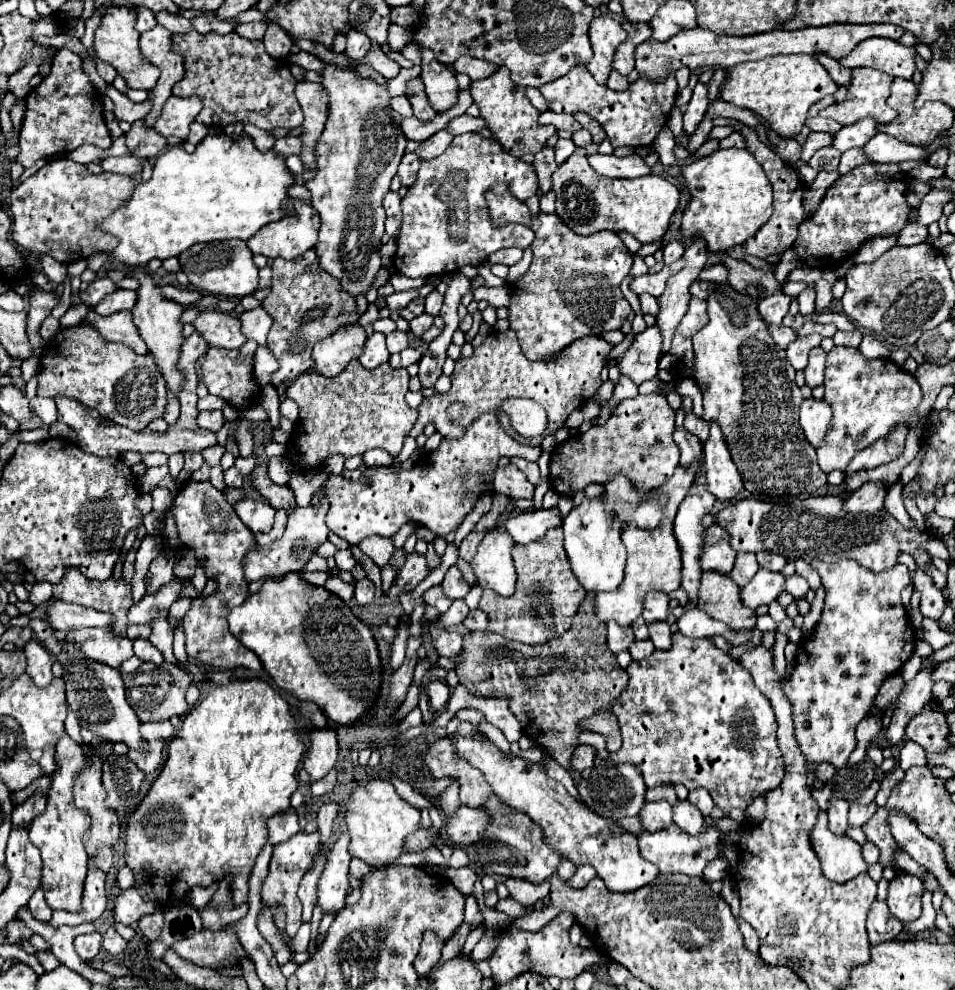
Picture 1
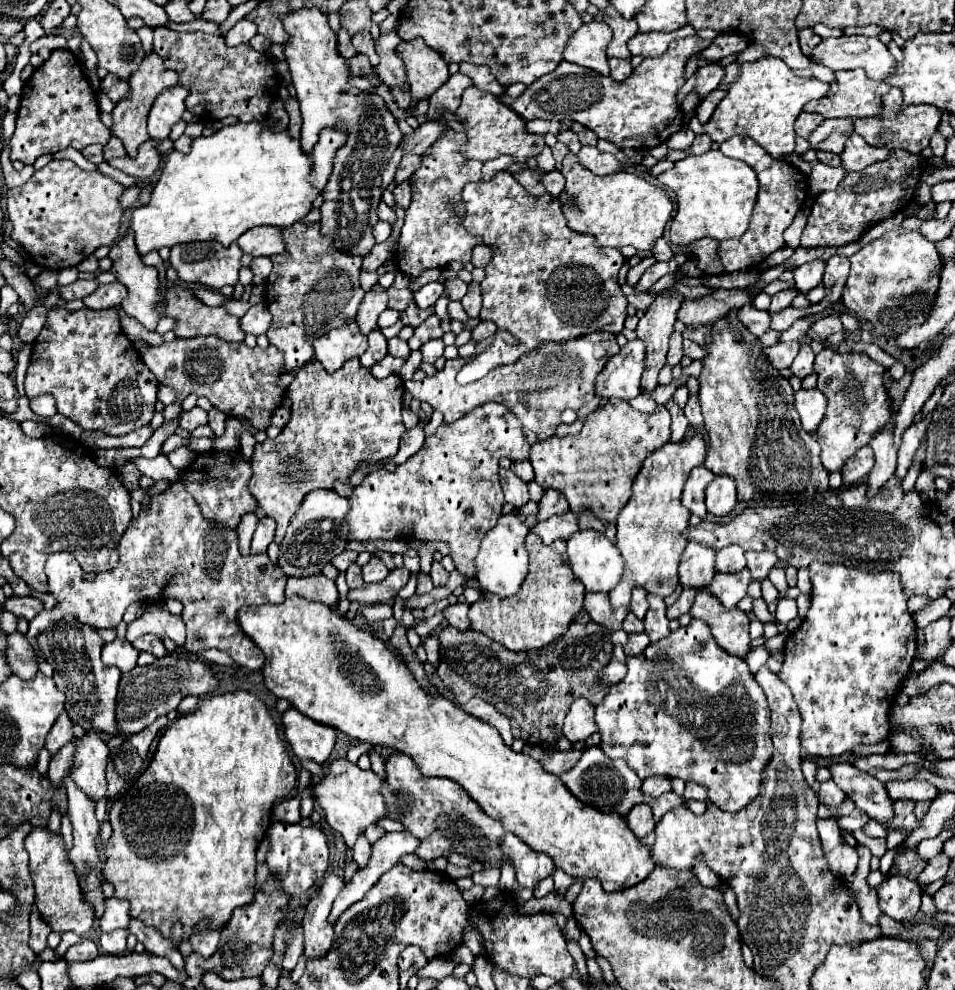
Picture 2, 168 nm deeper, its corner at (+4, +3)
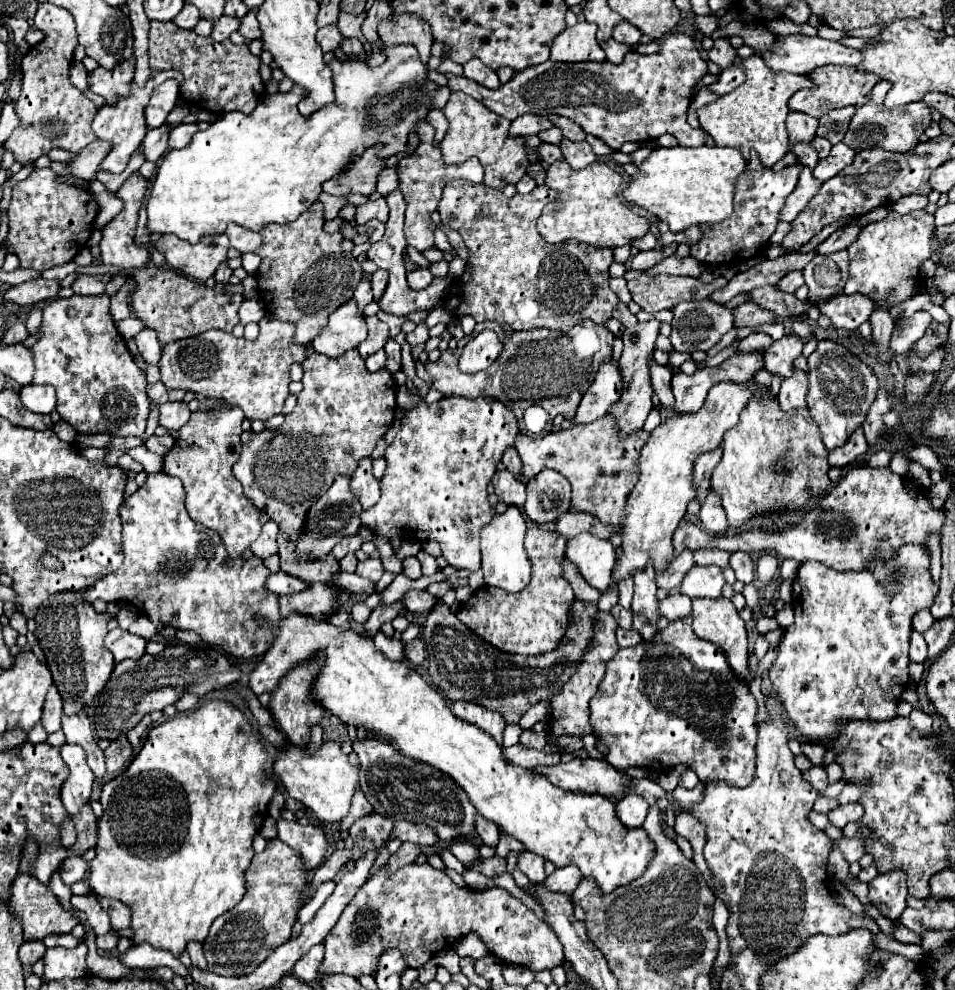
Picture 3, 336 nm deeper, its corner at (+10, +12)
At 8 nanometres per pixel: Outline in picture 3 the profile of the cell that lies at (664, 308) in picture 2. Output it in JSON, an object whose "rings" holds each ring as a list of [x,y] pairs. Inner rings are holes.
{"rings":[[[658,321],[638,323],[636,327],[628,327],[622,335],[624,351],[620,357],[620,375],[622,375],[622,397],[610,407],[610,415],[616,419],[618,437],[628,437],[630,433],[642,429],[648,413],[652,411],[652,385],[650,385],[650,373],[648,373],[648,353],[654,351],[654,341],[658,337]]]}

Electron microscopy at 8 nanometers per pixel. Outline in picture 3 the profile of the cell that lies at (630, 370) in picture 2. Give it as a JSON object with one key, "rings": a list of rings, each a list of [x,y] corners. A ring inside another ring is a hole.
{"rings":[[[606,361],[606,365],[602,365],[602,369],[598,371],[598,377],[582,397],[572,421],[592,423],[600,419],[614,405],[614,401],[618,401],[620,393],[622,393],[622,377],[618,363]]]}

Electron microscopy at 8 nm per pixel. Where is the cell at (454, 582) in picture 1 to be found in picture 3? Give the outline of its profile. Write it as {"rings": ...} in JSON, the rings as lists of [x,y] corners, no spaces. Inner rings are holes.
{"rings":[[[420,551],[416,557],[418,557],[420,565],[422,565],[422,575],[434,575],[434,573],[438,573],[438,565],[436,565],[436,559],[432,555],[428,555],[426,551]]]}

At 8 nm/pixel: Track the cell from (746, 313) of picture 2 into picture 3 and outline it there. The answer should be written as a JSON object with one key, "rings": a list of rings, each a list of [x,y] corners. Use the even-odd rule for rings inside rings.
{"rings":[[[704,299],[704,301],[690,301],[690,303],[678,303],[676,309],[672,309],[674,319],[672,319],[672,347],[678,353],[694,353],[694,351],[708,351],[712,349],[724,333],[728,333],[732,329],[734,323],[734,315],[732,309],[714,303],[712,299]]]}

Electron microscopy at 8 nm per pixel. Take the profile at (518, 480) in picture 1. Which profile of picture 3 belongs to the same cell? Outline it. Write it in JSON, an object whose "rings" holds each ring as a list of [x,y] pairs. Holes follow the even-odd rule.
{"rings":[[[496,471],[492,477],[492,485],[494,485],[494,495],[498,497],[500,503],[516,507],[524,505],[526,487],[520,481],[516,481],[510,471]]]}

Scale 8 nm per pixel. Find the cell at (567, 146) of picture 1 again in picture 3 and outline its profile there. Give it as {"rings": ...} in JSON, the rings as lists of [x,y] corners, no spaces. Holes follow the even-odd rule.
{"rings":[[[542,143],[542,145],[538,147],[538,155],[540,155],[540,159],[542,159],[546,165],[552,165],[554,161],[560,161],[560,159],[563,158],[560,149],[558,149],[556,145],[546,145],[546,143]]]}

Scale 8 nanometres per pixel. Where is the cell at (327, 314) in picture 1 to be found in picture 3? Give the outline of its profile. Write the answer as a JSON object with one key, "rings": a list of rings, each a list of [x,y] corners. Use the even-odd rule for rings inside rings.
{"rings":[[[316,201],[294,223],[268,223],[260,231],[262,245],[254,251],[262,257],[256,271],[258,297],[268,307],[268,313],[274,313],[280,321],[296,325],[296,341],[302,345],[312,343],[314,337],[322,333],[328,315],[352,299],[352,293],[362,279],[362,269],[356,257],[340,249],[342,235],[326,233],[322,225],[322,203]]]}

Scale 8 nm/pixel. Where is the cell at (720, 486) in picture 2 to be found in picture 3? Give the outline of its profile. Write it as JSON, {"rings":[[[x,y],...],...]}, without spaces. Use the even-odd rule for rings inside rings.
{"rings":[[[708,493],[706,501],[702,503],[702,509],[698,513],[698,519],[704,527],[704,531],[708,533],[724,533],[728,529],[728,523],[726,523],[726,511],[722,509],[722,501],[718,497],[718,493]]]}

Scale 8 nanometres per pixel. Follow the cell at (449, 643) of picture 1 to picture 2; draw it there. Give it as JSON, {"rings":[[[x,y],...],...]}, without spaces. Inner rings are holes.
{"rings":[[[436,634],[428,636],[428,638],[422,642],[422,646],[426,648],[428,662],[434,664],[434,666],[438,666],[438,662],[440,662],[440,640],[438,640],[438,636],[436,636]]]}

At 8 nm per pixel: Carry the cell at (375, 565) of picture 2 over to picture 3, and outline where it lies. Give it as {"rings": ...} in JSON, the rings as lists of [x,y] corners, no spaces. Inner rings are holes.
{"rings":[[[368,557],[368,559],[360,561],[358,567],[356,567],[356,575],[370,579],[374,583],[382,577],[382,573],[384,573],[384,569],[382,569],[382,561],[378,557]]]}

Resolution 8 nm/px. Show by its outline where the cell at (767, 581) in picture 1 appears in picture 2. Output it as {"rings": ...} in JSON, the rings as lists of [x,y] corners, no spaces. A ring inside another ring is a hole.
{"rings":[[[744,568],[738,574],[722,574],[716,572],[716,578],[708,584],[708,590],[712,590],[712,594],[716,594],[716,598],[720,598],[720,602],[728,608],[736,606],[744,596],[748,596],[748,586],[752,582],[750,570]]]}

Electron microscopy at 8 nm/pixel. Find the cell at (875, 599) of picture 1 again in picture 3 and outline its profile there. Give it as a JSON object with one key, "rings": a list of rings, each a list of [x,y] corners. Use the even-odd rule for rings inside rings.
{"rings":[[[906,543],[902,545],[896,555],[894,555],[894,561],[872,561],[870,567],[862,569],[862,571],[834,571],[830,567],[826,567],[824,563],[818,563],[818,561],[804,561],[798,569],[798,575],[794,579],[794,585],[792,585],[792,609],[794,609],[794,615],[796,615],[796,621],[786,629],[784,633],[784,639],[780,641],[778,645],[778,657],[776,661],[772,663],[770,667],[770,679],[772,679],[772,685],[776,689],[776,693],[780,695],[784,707],[786,707],[786,713],[790,717],[790,721],[798,727],[798,731],[802,733],[804,739],[808,741],[826,741],[830,735],[836,733],[836,725],[840,721],[852,721],[852,719],[866,719],[866,721],[886,721],[886,719],[892,719],[896,715],[896,707],[900,703],[900,697],[908,685],[908,641],[910,641],[910,635],[912,635],[912,617],[914,613],[922,611],[922,609],[930,609],[930,605],[934,603],[936,595],[938,595],[938,585],[932,581],[930,577],[930,551],[924,547],[924,545],[916,545],[916,543]]]}

